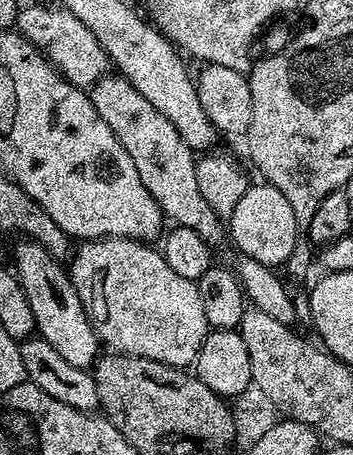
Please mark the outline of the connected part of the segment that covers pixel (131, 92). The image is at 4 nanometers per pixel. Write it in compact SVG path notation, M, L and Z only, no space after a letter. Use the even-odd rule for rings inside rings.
M107 73L89 88L88 94L96 113L108 121L108 129L116 133L120 145L132 157L132 165L136 165L136 173L140 173L140 181L162 210L163 216L171 224L179 227L194 227L200 237L214 245L224 235L223 220L204 201L200 193L200 184L196 181L196 153L180 137L176 125L143 97L121 74ZM171 219L171 220L170 220Z

